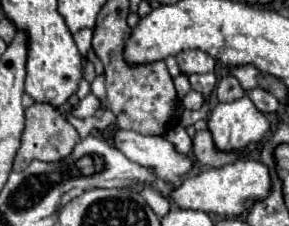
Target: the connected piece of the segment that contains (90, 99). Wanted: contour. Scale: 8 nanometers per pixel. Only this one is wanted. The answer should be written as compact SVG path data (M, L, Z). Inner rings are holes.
M88 94L84 100L78 100L70 110L68 114L74 116L74 118L88 118L88 116L94 116L94 112L98 110L100 102L94 94Z

